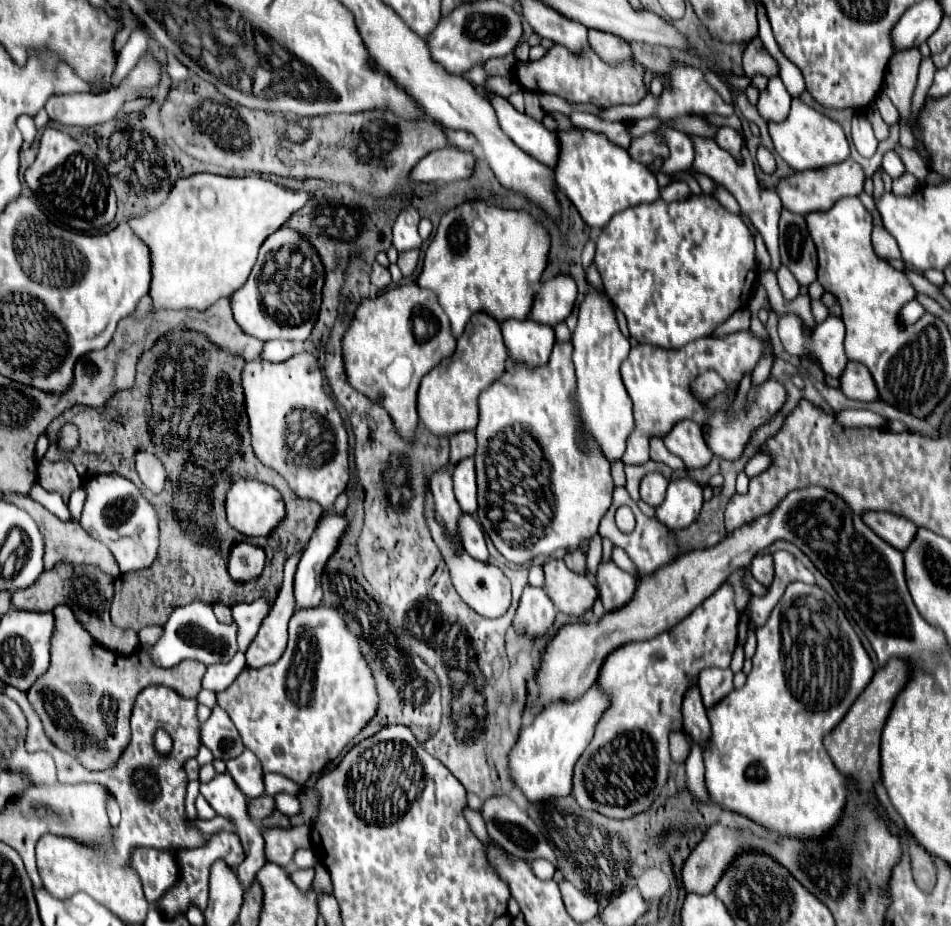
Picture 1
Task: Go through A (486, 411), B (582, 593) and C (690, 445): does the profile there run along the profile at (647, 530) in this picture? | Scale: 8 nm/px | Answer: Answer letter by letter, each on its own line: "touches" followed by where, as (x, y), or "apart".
A: touches (607, 509)
B: apart
C: apart

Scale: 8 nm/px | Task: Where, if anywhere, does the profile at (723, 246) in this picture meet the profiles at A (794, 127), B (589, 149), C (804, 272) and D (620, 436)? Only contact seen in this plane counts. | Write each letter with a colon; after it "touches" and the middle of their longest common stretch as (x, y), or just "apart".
A: apart
B: touches (626, 210)
C: apart
D: touches (611, 298)

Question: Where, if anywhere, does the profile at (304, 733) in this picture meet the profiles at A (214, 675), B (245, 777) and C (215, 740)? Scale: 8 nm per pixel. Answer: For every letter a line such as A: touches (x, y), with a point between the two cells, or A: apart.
A: touches (231, 681)
B: touches (256, 757)
C: touches (234, 725)

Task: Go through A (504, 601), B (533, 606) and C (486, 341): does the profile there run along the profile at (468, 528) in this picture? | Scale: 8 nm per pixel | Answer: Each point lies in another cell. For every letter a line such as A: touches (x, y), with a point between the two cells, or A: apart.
A: touches (471, 556)
B: apart
C: apart

